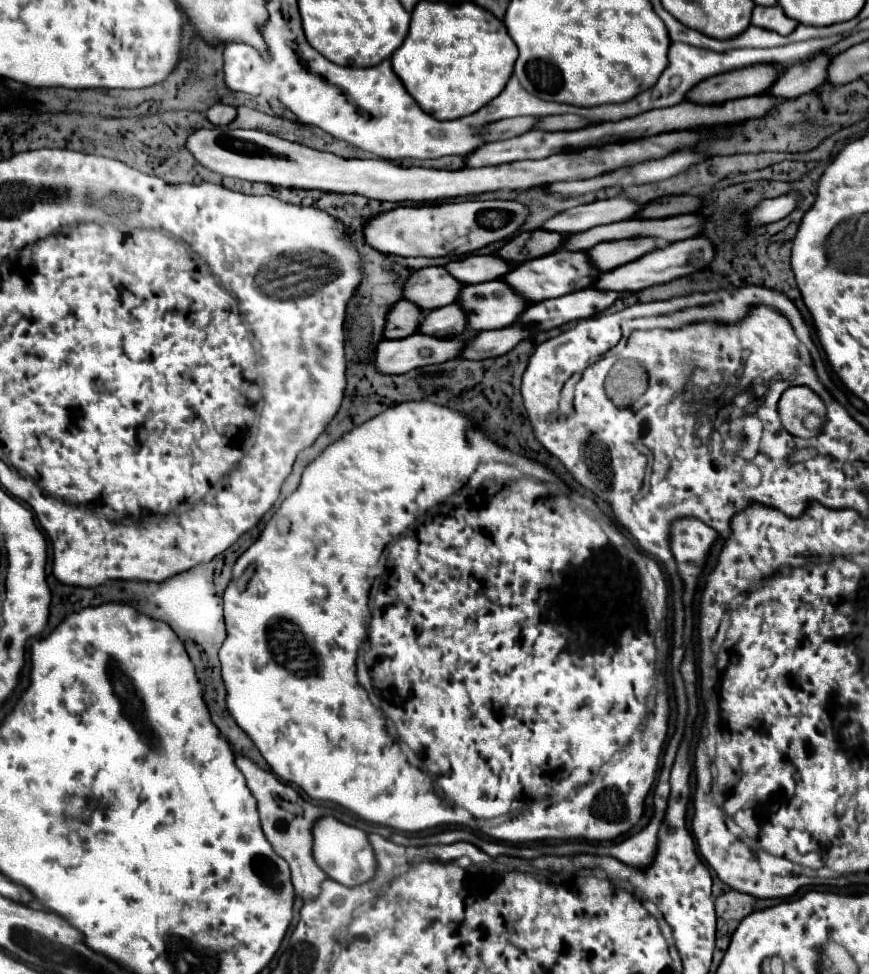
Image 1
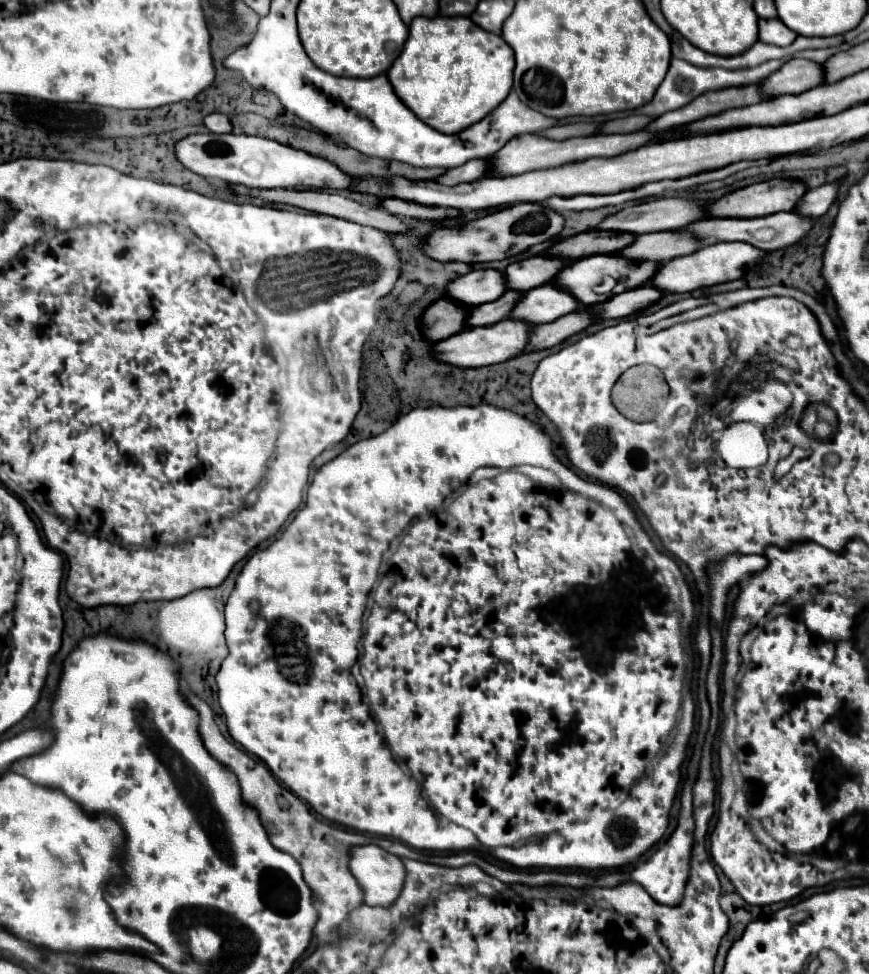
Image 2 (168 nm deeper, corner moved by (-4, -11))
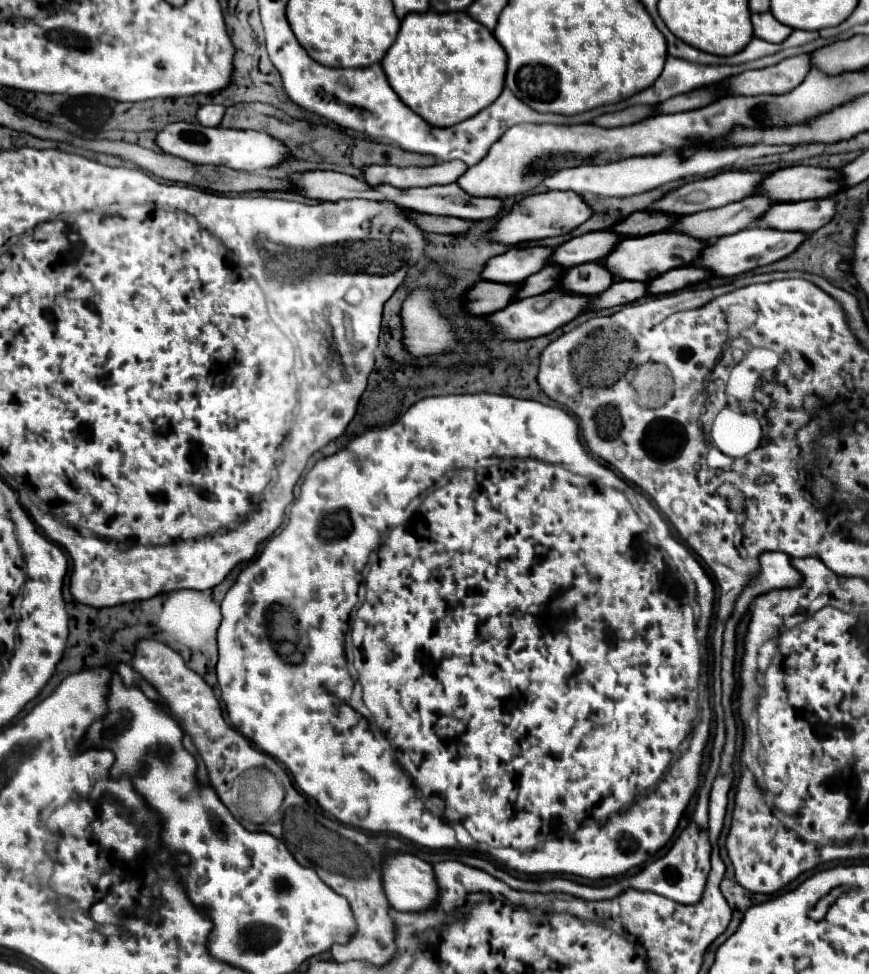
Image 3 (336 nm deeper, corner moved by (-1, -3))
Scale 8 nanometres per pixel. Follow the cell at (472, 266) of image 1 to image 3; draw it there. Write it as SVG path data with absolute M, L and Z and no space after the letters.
M613 230L603 232L589 232L579 238L571 238L569 242L561 244L551 258L551 264L561 264L565 268L573 268L585 262L601 262L609 252L615 250L617 242L621 242L623 236L615 234Z

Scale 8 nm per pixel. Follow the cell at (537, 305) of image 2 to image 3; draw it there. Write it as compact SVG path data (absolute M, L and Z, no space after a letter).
M589 262L573 266L565 272L561 284L567 290L577 290L577 294L601 294L615 282L615 276L601 262Z

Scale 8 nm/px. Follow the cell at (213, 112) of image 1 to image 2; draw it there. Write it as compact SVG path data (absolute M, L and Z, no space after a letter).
M220 112L206 116L206 118L204 118L204 124L206 124L206 128L208 128L210 132L214 132L214 134L228 134L228 132L232 132L230 118L228 118L226 114L220 114Z

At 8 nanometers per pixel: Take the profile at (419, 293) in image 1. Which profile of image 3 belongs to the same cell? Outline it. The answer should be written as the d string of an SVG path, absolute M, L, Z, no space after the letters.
M533 246L533 248L509 248L505 254L495 256L487 262L483 270L483 280L497 282L517 282L523 284L529 276L537 274L547 266L553 248Z

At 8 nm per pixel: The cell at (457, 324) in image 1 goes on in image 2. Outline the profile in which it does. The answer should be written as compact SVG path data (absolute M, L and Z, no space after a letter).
M508 290L496 302L488 302L488 304L480 304L480 306L472 308L464 326L466 328L490 326L490 324L496 324L496 322L504 320L508 316L508 310L512 310L512 302L516 302L516 298L520 298L520 292Z

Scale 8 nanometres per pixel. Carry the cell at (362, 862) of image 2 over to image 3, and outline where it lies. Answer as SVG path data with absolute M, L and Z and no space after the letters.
M397 854L385 866L385 892L399 912L425 912L437 904L439 886L433 866L413 854Z

